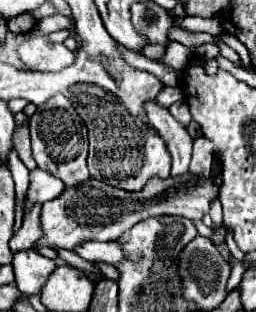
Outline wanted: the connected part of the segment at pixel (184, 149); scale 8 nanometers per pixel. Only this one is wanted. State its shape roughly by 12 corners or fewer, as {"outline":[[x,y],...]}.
{"outline":[[146,103],[150,125],[166,141],[172,175],[188,173],[192,137],[168,113]]}

